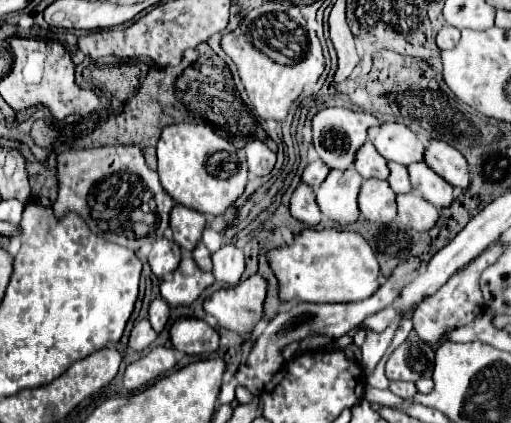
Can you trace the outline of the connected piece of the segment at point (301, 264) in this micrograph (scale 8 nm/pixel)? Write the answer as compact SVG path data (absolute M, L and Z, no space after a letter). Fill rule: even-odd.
M302 229L290 245L268 253L268 263L278 279L280 301L306 303L350 303L370 297L378 287L380 267L372 247L362 235L348 229Z

